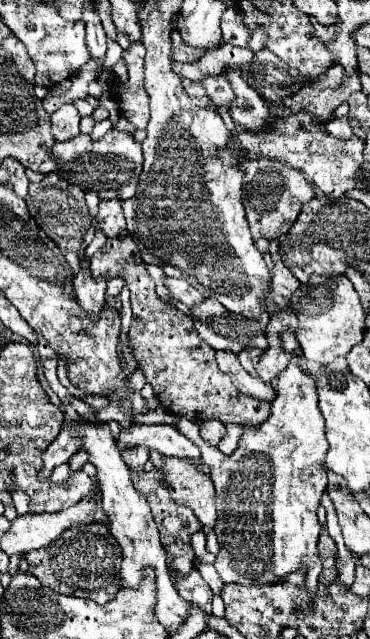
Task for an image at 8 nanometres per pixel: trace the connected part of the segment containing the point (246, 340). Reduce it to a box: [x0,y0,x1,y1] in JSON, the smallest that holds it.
[192,297,268,353]

